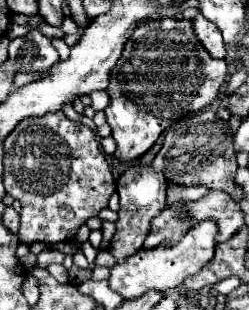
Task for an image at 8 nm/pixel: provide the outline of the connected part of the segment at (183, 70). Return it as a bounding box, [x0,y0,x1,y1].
[104,17,228,161]

